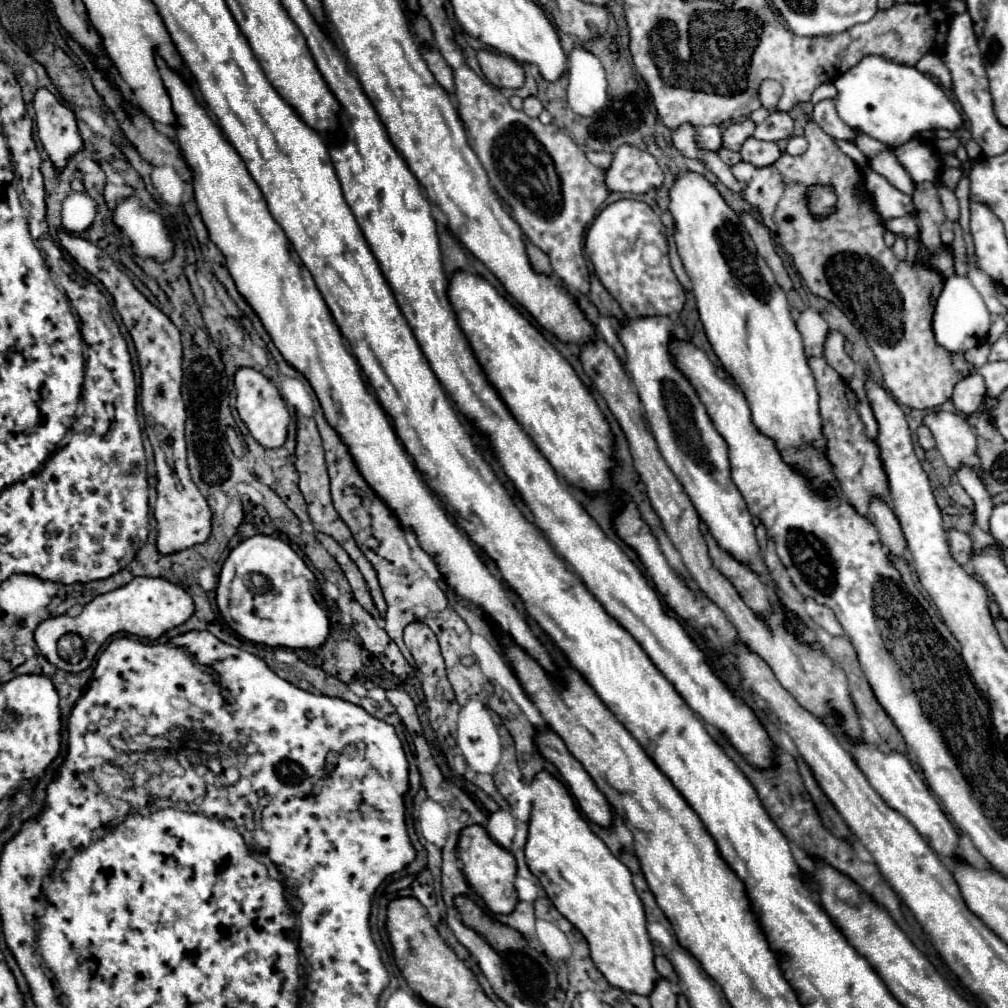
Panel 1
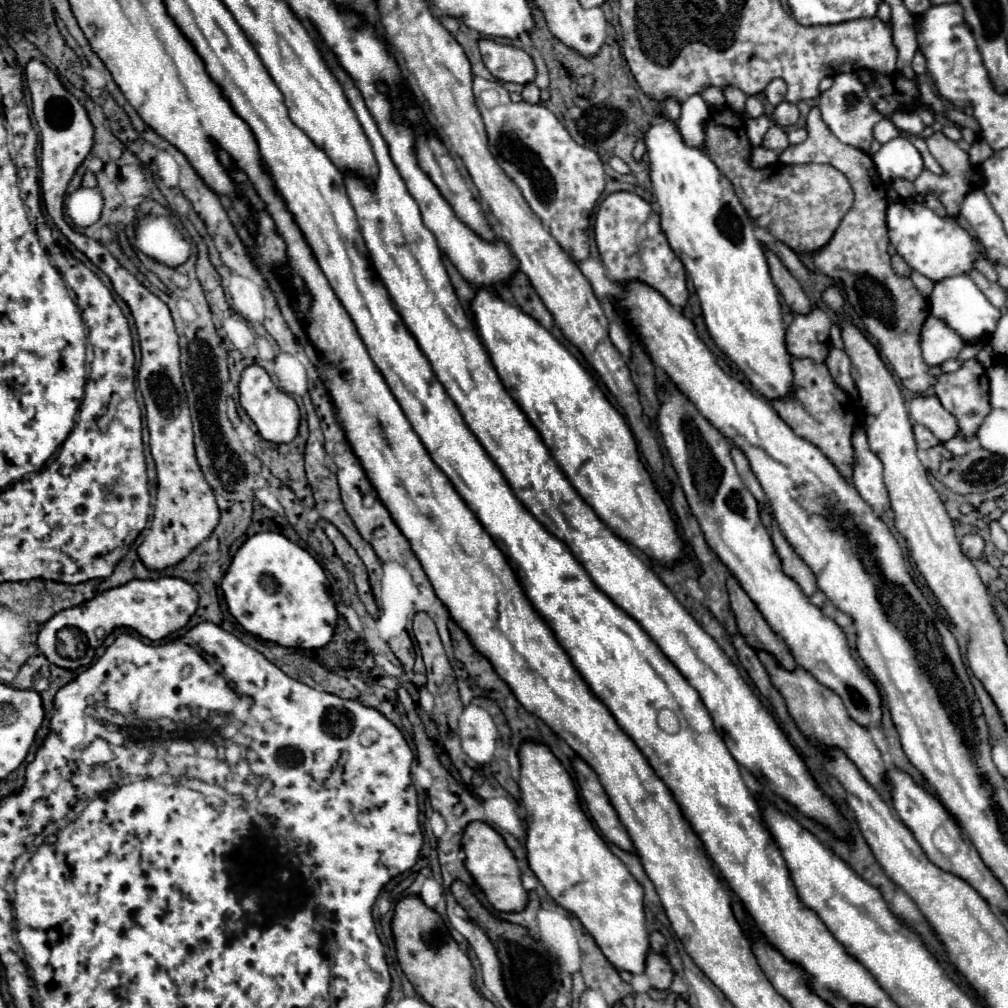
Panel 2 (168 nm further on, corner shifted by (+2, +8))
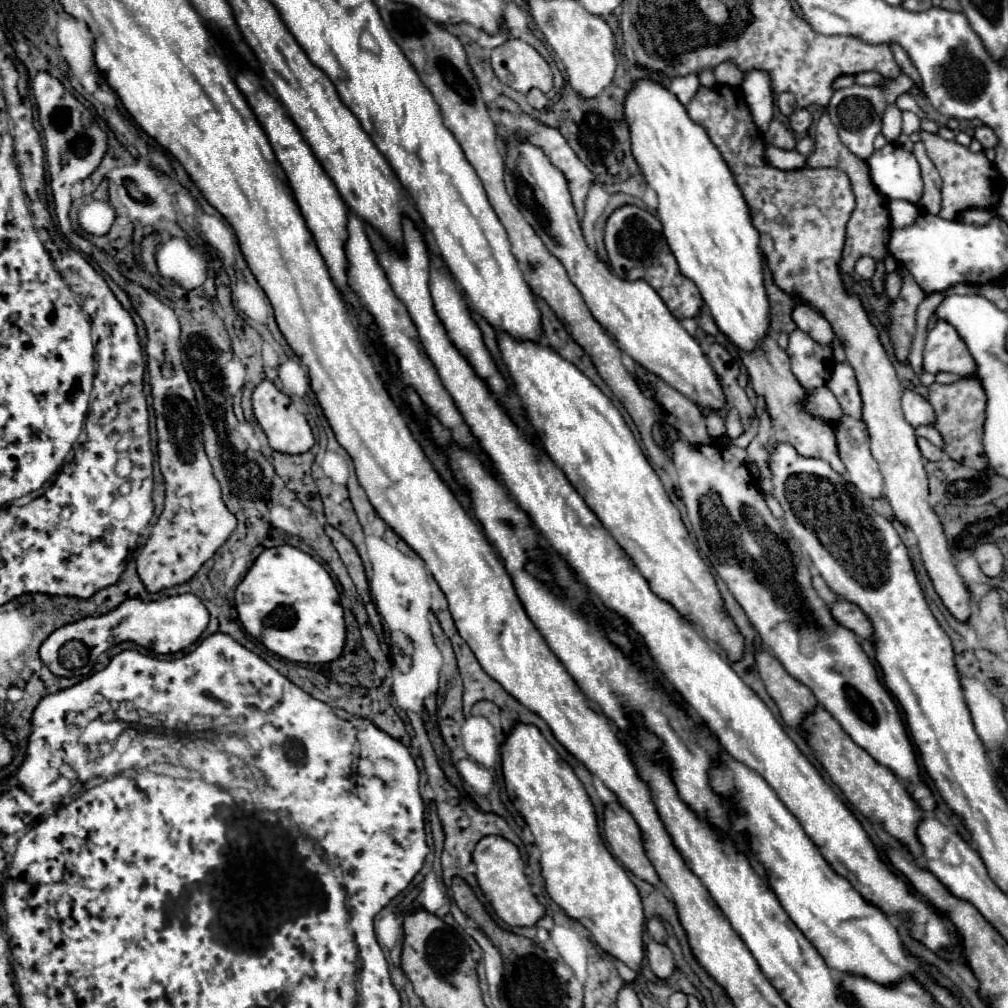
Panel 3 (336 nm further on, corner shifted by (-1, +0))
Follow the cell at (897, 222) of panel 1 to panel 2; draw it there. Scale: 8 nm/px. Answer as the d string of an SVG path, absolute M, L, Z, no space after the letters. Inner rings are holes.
M914 198L890 202L886 222L890 232L890 242L894 244L896 252L908 262L912 270L920 272L932 282L940 282L950 276L968 274L978 258L986 258L986 248L980 244L978 238L972 238L970 232L956 222L956 218L938 216Z

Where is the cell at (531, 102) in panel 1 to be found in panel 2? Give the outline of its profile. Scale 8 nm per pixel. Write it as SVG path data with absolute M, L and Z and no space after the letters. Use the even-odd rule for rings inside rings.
M534 82L526 84L524 90L522 90L522 98L524 98L526 102L530 102L530 104L538 104L538 102L540 102L540 88L538 88Z

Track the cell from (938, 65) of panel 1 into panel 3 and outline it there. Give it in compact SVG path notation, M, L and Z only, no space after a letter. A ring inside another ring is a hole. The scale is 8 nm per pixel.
M901 74L899 80L887 80L885 86L879 86L879 88L867 88L867 86L853 84L849 88L835 90L835 94L833 94L833 98L827 106L827 112L829 112L829 118L833 120L833 124L839 132L841 142L855 156L867 160L873 154L873 140L881 132L881 114L883 114L883 110L887 108L887 104L893 104L899 94L909 92L913 86L915 86L915 82L907 74Z

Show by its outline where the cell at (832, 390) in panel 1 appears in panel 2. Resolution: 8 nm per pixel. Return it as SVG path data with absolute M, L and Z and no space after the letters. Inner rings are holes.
M792 358L792 392L786 398L770 400L770 406L778 412L778 416L796 432L796 436L812 442L818 446L830 462L838 468L838 472L844 478L852 476L852 462L854 462L854 450L852 450L852 430L856 424L854 406L850 400L842 402L842 390L834 384L830 378L830 372L824 364L816 364L812 360L798 360Z

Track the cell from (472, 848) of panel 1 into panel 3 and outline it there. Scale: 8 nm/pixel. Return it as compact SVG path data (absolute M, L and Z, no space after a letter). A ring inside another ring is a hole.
M485 836L477 842L473 850L473 862L477 866L475 876L479 886L489 896L495 914L503 922L507 922L509 926L535 926L535 922L543 918L545 908L537 902L537 898L531 892L531 886L523 872L525 864L513 842L509 842L503 836Z

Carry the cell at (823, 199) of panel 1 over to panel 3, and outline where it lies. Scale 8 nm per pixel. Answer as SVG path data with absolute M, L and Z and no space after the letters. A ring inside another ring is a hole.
M701 86L695 98L689 102L687 112L695 124L705 128L711 142L717 146L733 172L735 182L749 206L753 226L761 236L761 250L769 262L775 284L789 294L799 294L801 300L819 310L829 320L835 336L841 340L847 362L853 366L859 382L863 422L867 424L871 436L871 454L885 478L883 496L889 500L895 518L903 526L911 528L917 536L921 560L945 608L955 620L967 622L973 614L971 592L965 578L957 570L957 560L943 532L943 524L929 504L927 472L915 442L915 428L907 424L901 410L903 386L899 384L895 368L885 354L877 330L867 318L861 302L847 294L841 284L839 260L843 252L845 226L855 210L855 194L847 174L835 168L799 168L785 172L765 164L761 134L751 120L741 90L729 86L715 86L707 90ZM767 208L773 208L775 216L769 214Z

